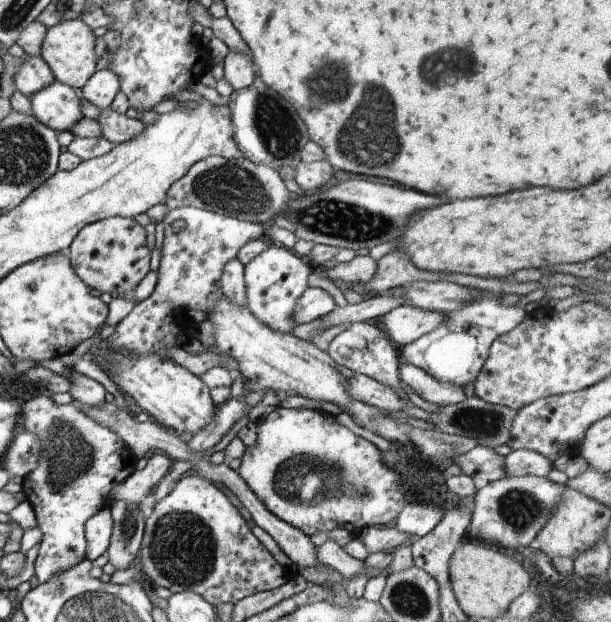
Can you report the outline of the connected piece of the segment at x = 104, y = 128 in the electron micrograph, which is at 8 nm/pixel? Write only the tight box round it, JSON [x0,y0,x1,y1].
[96,108,144,145]

